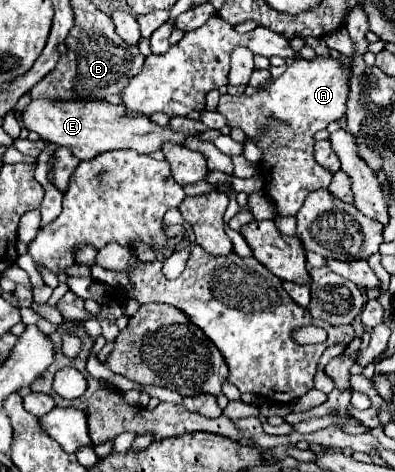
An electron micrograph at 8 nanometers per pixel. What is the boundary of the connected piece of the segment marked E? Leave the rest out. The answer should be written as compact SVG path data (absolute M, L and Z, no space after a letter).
M31 101L21 111L21 121L27 131L35 131L43 141L55 143L59 147L67 147L79 161L91 161L93 157L115 151L115 149L133 149L137 153L159 151L165 141L179 143L187 139L187 135L179 131L171 131L169 127L159 127L151 123L147 117L125 117L125 109L121 105L111 105L107 101Z

